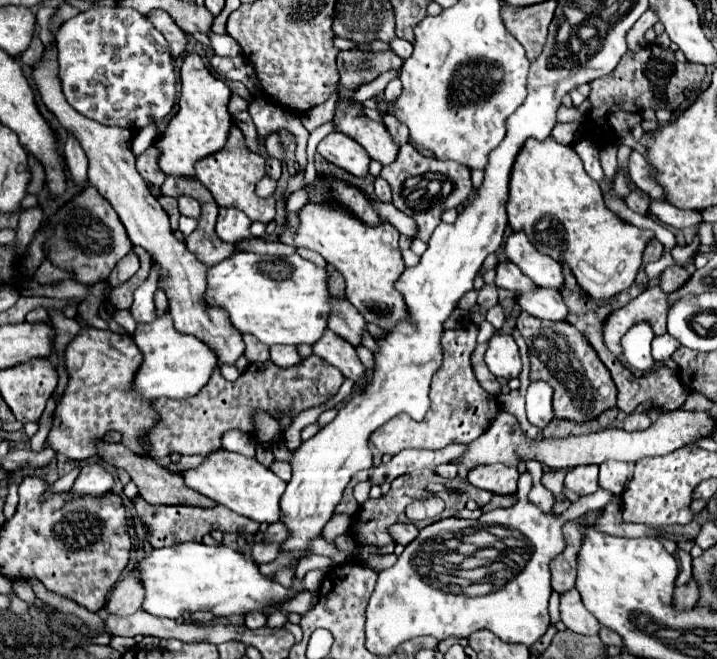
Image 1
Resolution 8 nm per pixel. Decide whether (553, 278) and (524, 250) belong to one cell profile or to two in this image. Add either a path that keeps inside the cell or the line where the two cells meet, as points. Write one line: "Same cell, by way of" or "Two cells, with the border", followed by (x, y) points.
Same cell, by way of (537, 266)

